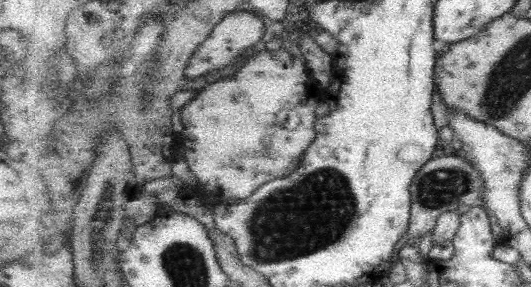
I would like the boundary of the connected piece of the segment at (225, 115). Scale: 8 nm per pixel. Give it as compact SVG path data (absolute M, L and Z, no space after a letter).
M276 48L255 53L251 58L247 59L247 64L245 64L241 70L237 70L235 76L231 76L231 78L225 77L224 79L209 83L203 87L179 110L180 118L184 125L179 140L185 145L188 152L185 155L185 161L188 163L192 174L196 177L202 191L214 201L218 201L219 196L223 196L223 199L227 200L227 196L231 196L231 194L235 194L235 198L237 199L246 200L253 195L253 192L256 192L261 186L264 186L265 183L272 182L279 178L289 177L290 174L293 174L299 166L301 166L307 149L312 146L313 141L317 136L316 122L319 119L317 119L315 110L317 110L317 106L319 106L319 102L324 96L325 91L313 79L307 66L304 66L304 63L301 60L294 58L288 53L284 54L278 52Z

